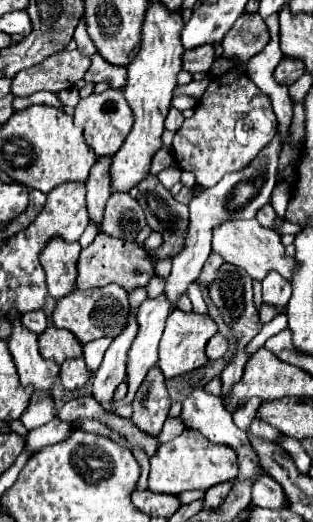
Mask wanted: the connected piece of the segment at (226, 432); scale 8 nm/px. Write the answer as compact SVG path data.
M197 389L193 391L185 401L183 401L183 409L181 409L181 421L187 429L195 429L195 431L201 431L209 441L213 443L225 443L229 447L233 447L239 455L239 477L237 479L247 479L247 477L253 477L259 469L259 457L255 453L255 449L251 447L249 439L247 439L247 433L237 429L235 423L233 423L233 417L231 413L225 409L225 405L221 403L219 397L213 397L209 393L205 393L203 389Z

